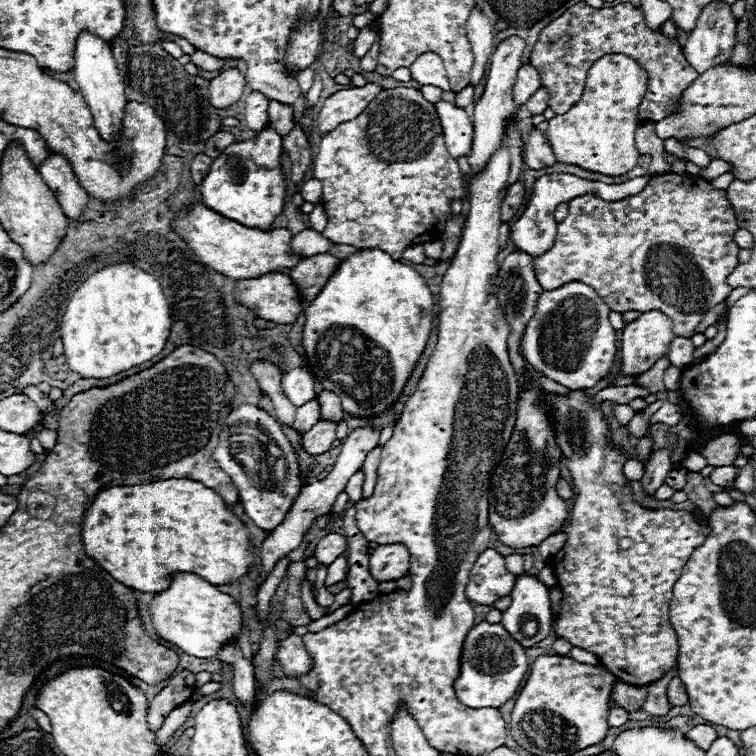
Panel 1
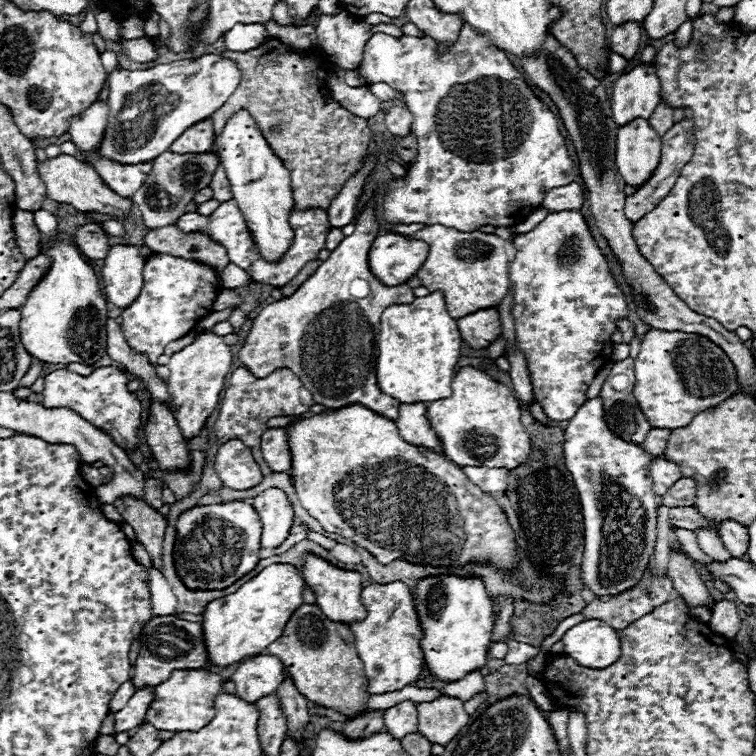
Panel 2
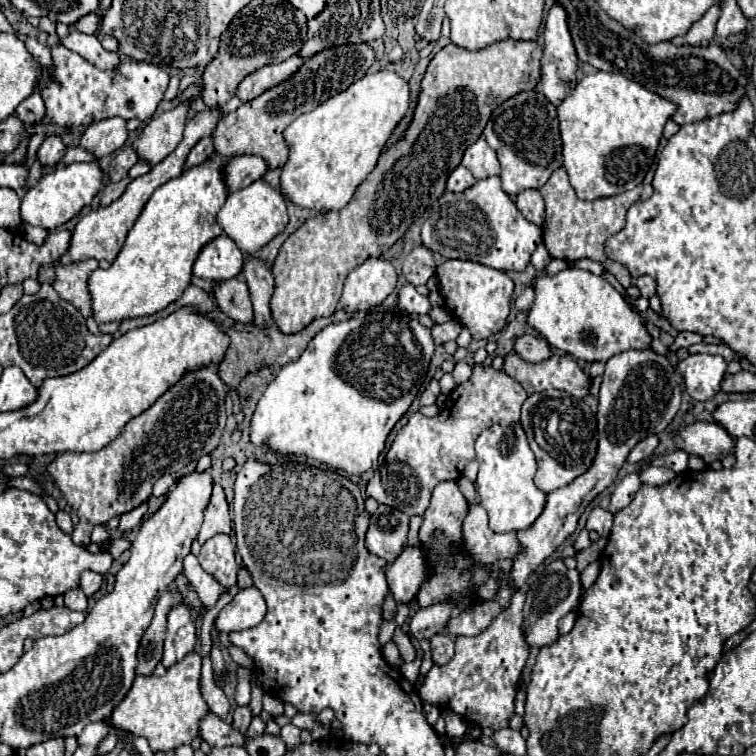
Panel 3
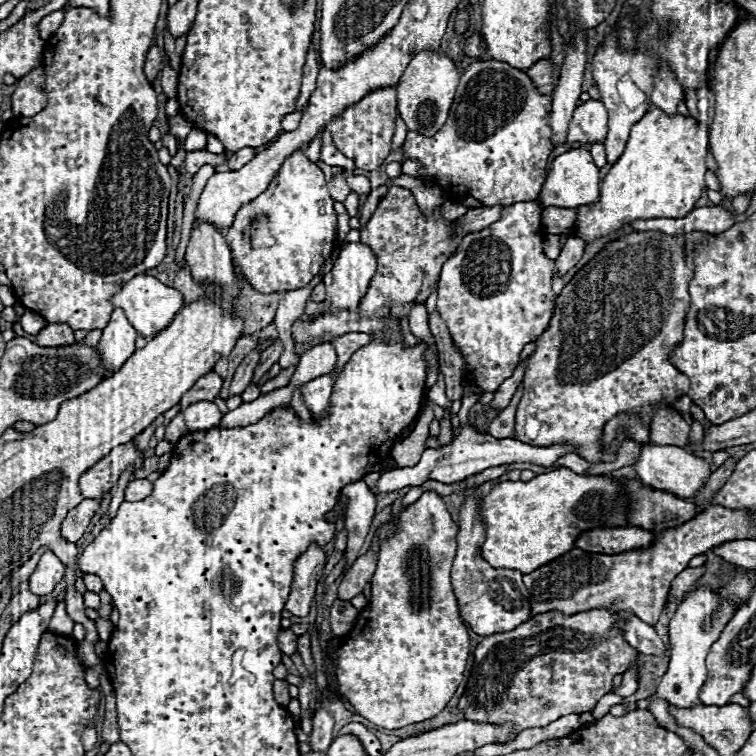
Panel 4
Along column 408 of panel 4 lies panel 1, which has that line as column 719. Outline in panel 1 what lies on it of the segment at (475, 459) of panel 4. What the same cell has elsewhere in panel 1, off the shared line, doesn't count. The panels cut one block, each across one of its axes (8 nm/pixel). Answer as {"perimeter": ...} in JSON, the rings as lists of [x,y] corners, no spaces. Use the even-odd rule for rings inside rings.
{"perimeter":[[[720,466],[720,468],[714,468],[708,478],[720,488],[730,488],[730,486],[734,486],[736,470],[734,470],[734,466]]]}

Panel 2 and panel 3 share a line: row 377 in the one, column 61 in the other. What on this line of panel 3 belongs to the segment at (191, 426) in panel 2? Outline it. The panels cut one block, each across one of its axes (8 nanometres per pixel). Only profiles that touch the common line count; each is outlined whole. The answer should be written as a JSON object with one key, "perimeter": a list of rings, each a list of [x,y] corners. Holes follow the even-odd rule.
{"perimeter":[[[98,162],[70,164],[52,174],[46,174],[22,198],[22,206],[20,206],[22,222],[30,226],[40,226],[44,230],[56,230],[62,224],[66,224],[70,218],[74,218],[84,206],[88,206],[92,198],[98,194],[100,186],[102,186],[102,172]]]}

